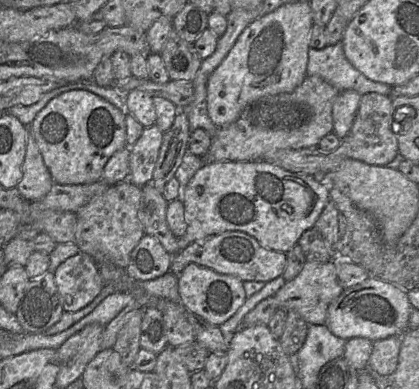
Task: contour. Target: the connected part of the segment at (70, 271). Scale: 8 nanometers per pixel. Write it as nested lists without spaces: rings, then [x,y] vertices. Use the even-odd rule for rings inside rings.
[[[79,252],[54,271],[55,283],[64,311],[76,312],[91,303],[104,287],[97,264]]]

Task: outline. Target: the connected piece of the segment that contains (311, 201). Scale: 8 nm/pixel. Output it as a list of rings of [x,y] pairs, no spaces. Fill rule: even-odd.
[[[265,160],[209,161],[184,187],[181,200],[187,229],[178,237],[179,251],[197,240],[227,231],[242,231],[253,236],[264,248],[286,253],[305,230],[314,226],[330,196],[328,183],[317,182],[312,175],[292,172]]]

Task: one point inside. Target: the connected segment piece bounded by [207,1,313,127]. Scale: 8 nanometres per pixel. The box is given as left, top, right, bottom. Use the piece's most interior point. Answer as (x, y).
(270, 56)

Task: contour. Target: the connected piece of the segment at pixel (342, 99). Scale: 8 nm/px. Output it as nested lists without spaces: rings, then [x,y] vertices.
[[[351,89],[339,91],[332,107],[333,132],[340,138],[345,138],[355,120],[361,95]]]

